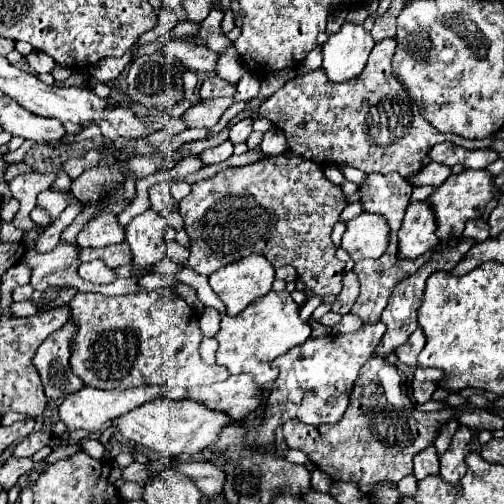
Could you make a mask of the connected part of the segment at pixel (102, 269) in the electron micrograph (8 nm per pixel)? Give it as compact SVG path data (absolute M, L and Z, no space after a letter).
M96 259L96 261L90 261L90 263L82 263L80 269L78 269L78 275L80 275L84 281L102 283L102 285L116 279L114 269L106 267L104 263L98 263L98 259Z

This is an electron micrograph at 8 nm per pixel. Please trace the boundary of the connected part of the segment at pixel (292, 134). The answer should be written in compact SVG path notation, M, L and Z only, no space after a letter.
M394 39L378 41L364 71L344 83L332 83L324 69L296 75L262 103L258 117L272 121L286 135L292 153L318 165L350 165L364 173L396 171L404 179L414 177L430 163L428 151L434 143L450 141L470 150L488 148L491 138L468 140L457 135L444 135L422 117L418 105L392 75L390 61L394 49Z

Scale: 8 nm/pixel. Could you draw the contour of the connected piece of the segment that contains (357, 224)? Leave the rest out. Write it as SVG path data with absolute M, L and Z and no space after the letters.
M362 213L346 223L342 235L342 249L358 263L362 259L378 259L388 247L390 227L382 215Z

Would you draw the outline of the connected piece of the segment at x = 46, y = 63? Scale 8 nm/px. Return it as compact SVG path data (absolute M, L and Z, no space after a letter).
M32 51L30 55L26 55L26 63L30 65L32 71L36 73L50 73L54 69L54 59L42 51Z

